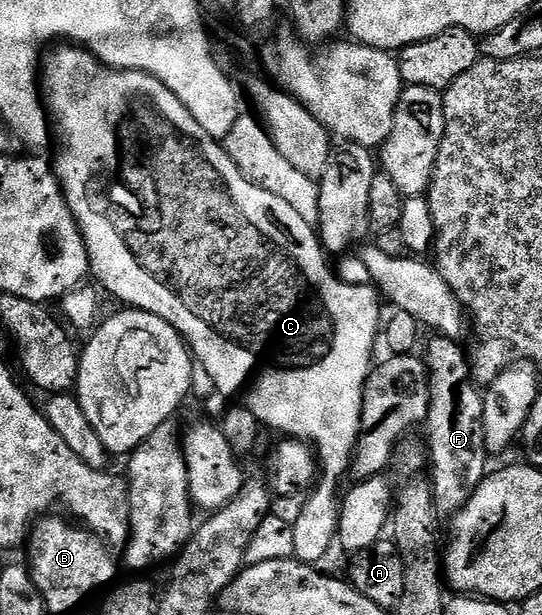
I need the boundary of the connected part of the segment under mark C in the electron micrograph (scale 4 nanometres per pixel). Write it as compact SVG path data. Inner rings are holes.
M60 43L55 47L49 48L42 57L42 100L50 114L51 124L54 126L54 149L56 145L56 157L54 156L54 168L56 171L56 178L60 181L60 190L64 193L66 203L72 212L72 218L76 220L76 225L80 228L80 234L84 236L84 242L88 248L88 260L90 262L90 273L93 278L97 277L100 280L99 288L105 289L108 293L113 293L118 300L124 301L125 306L133 309L141 309L147 313L158 315L162 319L166 319L166 323L170 323L175 327L180 336L184 338L193 358L198 362L199 368L203 372L208 373L210 379L215 385L215 392L217 394L225 393L228 397L241 397L243 408L249 409L251 413L260 421L261 426L272 429L281 429L284 432L283 436L288 439L295 439L305 443L311 443L314 446L315 456L318 458L318 480L315 482L314 488L307 494L308 502L304 505L304 510L294 518L293 533L294 533L294 553L295 560L303 561L304 564L315 566L316 561L320 561L328 553L328 548L334 545L338 537L338 493L336 497L336 488L340 485L340 480L346 477L346 474L352 468L352 452L356 450L356 442L360 439L360 416L362 415L362 395L364 394L364 384L368 378L370 370L373 368L374 360L372 361L372 348L375 347L376 341L378 345L378 334L382 329L382 316L380 317L380 305L382 306L382 298L375 285L354 286L346 283L337 277L333 266L328 266L329 258L326 256L324 246L320 243L317 230L310 223L298 215L293 207L290 207L285 200L280 199L278 195L271 194L262 186L256 185L251 181L235 165L232 158L229 157L223 146L211 137L205 137L204 132L196 123L194 117L190 115L190 111L186 111L186 107L182 103L182 99L178 99L178 95L174 95L174 91L170 91L168 87L161 83L158 79L154 79L154 75L143 73L142 71L134 71L133 69L112 69L108 65L102 64L93 53L88 52L87 49L74 45L71 43Z

